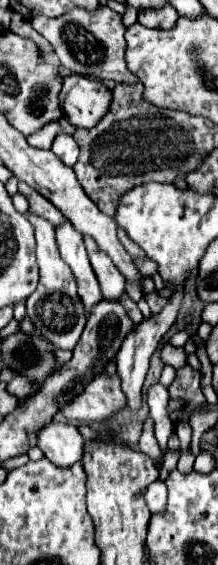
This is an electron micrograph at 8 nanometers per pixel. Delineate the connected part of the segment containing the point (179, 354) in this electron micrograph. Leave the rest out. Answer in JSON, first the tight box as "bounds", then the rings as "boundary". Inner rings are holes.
{"bounds":[161,344,187,368],"boundary":[[[165,344],[161,350],[161,360],[165,364],[171,364],[173,368],[183,368],[187,364],[187,354],[183,348],[175,348],[171,344]]]}

